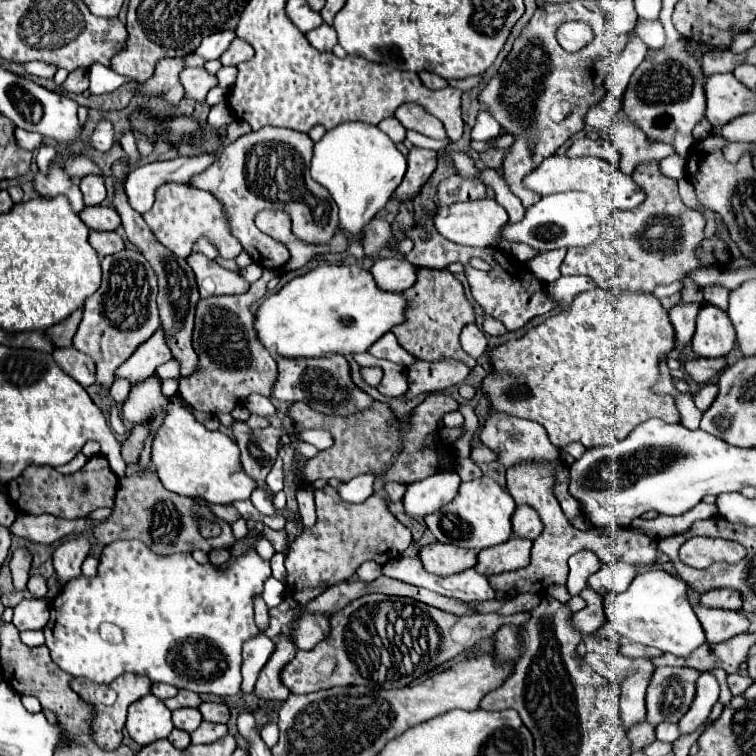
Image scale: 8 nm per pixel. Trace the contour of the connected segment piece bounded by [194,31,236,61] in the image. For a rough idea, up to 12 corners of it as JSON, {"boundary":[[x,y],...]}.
{"boundary":[[234,31],[212,33],[194,51],[204,61],[220,59]]}

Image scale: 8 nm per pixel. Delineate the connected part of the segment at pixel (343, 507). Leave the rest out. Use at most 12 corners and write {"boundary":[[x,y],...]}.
{"boundary":[[316,491],[286,555],[286,589],[348,581],[412,543],[386,499]]}

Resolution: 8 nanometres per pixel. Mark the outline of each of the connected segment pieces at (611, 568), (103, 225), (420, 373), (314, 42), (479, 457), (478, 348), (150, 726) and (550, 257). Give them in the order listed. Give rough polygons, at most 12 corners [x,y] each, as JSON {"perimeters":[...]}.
{"perimeters":[[[616,561],[590,575],[600,595],[624,593],[636,565]],[[86,207],[78,215],[90,229],[114,231],[120,217],[112,207]],[[416,361],[408,367],[408,397],[462,383],[458,361]],[[324,25],[308,31],[314,49],[330,53],[338,43],[334,27]],[[486,445],[474,447],[470,459],[474,463],[494,461],[494,455]],[[474,323],[462,329],[460,341],[470,357],[486,351],[486,337]],[[148,693],[128,707],[126,729],[138,745],[174,729],[170,709]],[[566,249],[544,251],[528,259],[538,281],[560,277]]]}

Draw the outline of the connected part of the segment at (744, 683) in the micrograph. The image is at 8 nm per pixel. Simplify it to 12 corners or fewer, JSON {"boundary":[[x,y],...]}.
{"boundary":[[728,675],[732,695],[740,695],[752,685],[748,675]]}

